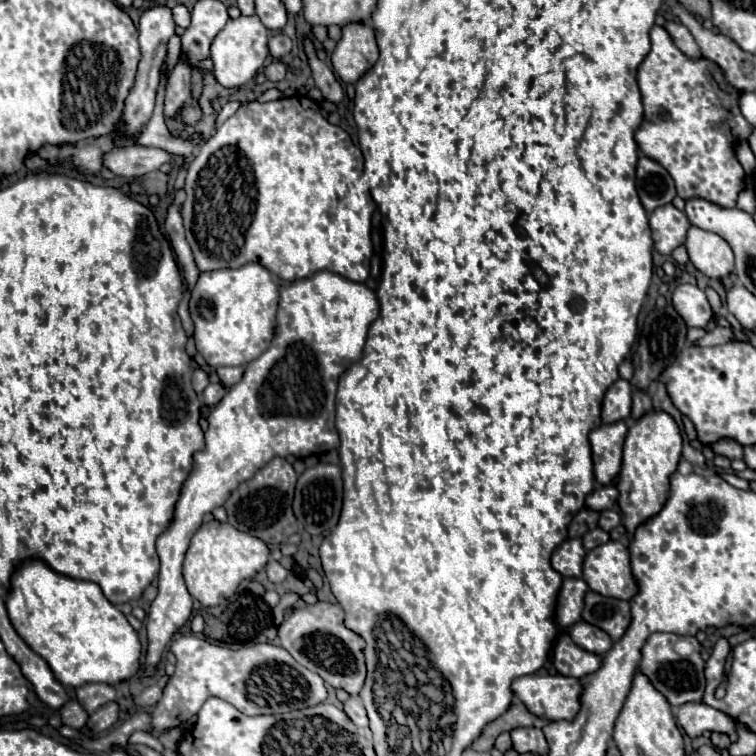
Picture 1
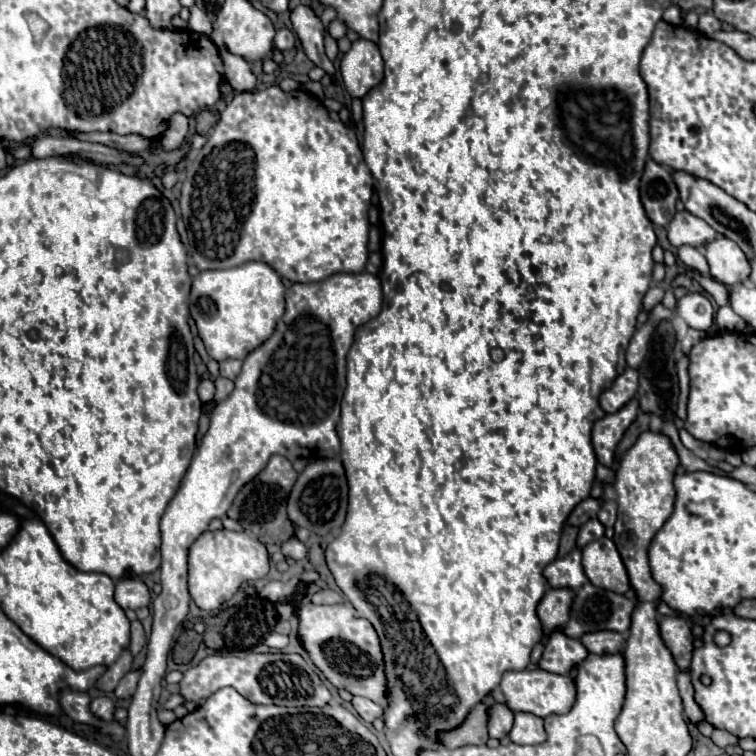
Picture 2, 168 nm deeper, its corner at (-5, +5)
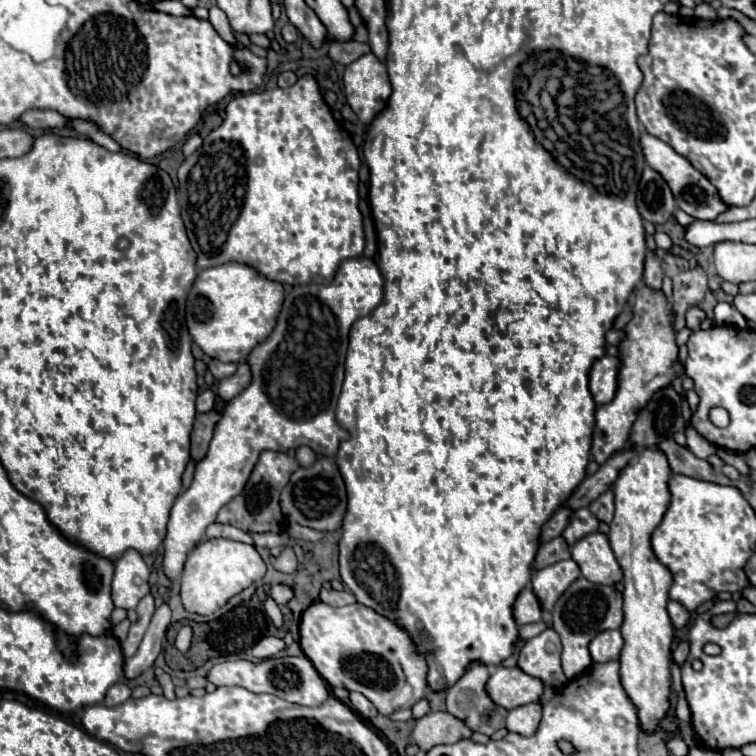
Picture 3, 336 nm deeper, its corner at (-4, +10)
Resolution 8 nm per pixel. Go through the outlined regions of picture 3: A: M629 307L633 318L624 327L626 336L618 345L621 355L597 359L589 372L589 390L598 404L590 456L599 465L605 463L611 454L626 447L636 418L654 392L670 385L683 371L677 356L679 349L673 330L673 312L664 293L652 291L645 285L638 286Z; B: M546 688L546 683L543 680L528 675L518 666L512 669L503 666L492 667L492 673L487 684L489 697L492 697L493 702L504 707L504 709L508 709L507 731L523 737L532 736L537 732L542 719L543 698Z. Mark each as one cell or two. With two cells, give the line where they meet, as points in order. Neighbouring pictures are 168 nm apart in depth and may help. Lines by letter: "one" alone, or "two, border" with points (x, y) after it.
A: two, border (620, 356), (620, 371), (615, 395), (609, 402), (598, 406)
B: two, border (542, 704), (539, 702), (529, 702), (508, 710)

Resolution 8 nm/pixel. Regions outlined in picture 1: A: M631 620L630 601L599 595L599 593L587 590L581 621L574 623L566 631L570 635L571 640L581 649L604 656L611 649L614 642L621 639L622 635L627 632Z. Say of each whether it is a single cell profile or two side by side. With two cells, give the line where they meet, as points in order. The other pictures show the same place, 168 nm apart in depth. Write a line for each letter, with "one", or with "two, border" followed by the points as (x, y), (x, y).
A: two, border (581, 620), (598, 626), (614, 641)

